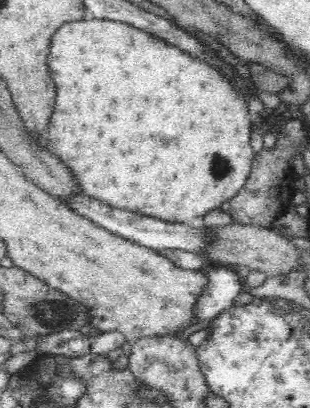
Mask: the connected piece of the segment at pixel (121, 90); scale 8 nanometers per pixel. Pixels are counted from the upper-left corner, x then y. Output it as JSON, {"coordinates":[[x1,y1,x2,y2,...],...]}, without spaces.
{"coordinates":[[89,17,89,19,69,22,56,31,48,62,49,67,53,69,52,76,57,77,57,101,47,125,49,139,46,148,69,167,73,183,81,193,113,207,140,213,142,216,154,217,174,224,185,224,201,222,209,211,221,207,225,201,232,200,246,184,256,156,251,147,251,130,254,126,249,118,247,102,239,92,235,92,235,88,225,76,221,75,221,72,217,72,203,60,190,56,160,37,122,21]]}

